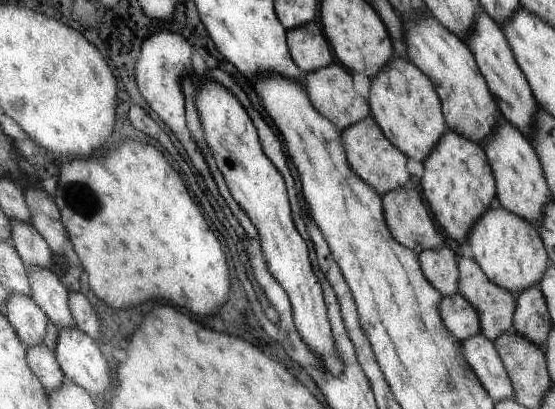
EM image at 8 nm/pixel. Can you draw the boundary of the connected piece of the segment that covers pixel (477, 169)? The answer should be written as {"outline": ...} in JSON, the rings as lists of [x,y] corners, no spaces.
{"outline":[[[449,130],[423,162],[424,174],[420,180],[426,198],[434,207],[433,215],[446,235],[459,243],[466,243],[478,220],[496,203],[496,178],[485,152],[481,144]]]}

